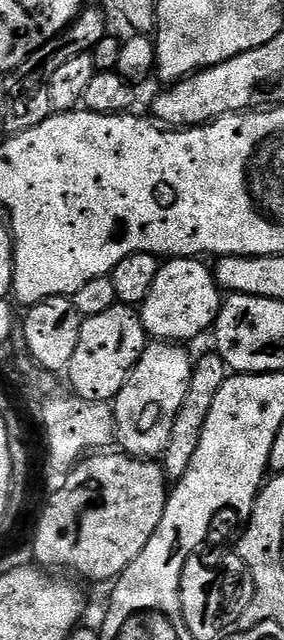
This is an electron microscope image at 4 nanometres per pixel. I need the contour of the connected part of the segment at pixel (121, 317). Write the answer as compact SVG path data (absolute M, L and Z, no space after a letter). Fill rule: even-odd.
M115 304L108 308L108 312L85 319L80 328L80 341L76 343L76 352L72 352L68 367L70 386L74 389L71 391L89 402L113 403L147 345L141 317L131 307Z

